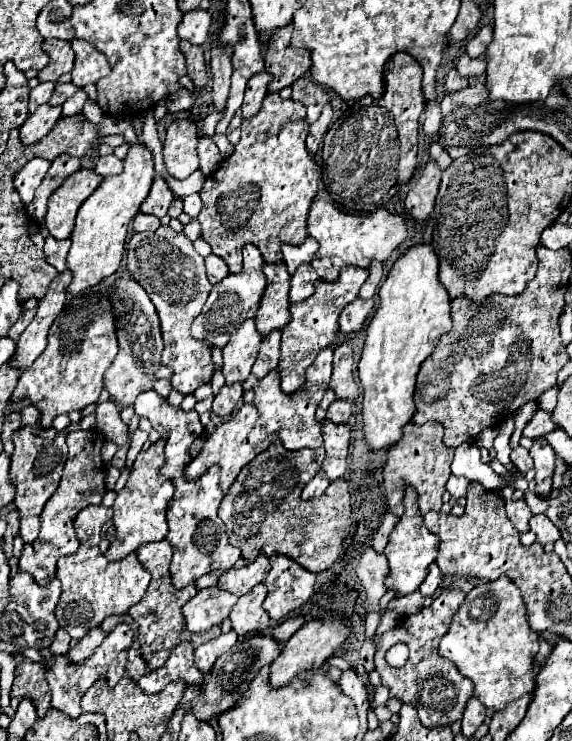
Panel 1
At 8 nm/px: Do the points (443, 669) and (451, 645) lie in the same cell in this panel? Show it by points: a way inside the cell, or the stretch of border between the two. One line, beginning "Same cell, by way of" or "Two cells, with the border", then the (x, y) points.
Two cells, with the border (460, 607), (452, 618), (449, 632), (441, 639), (438, 652), (443, 659), (454, 663), (462, 676), (473, 682), (473, 696)

